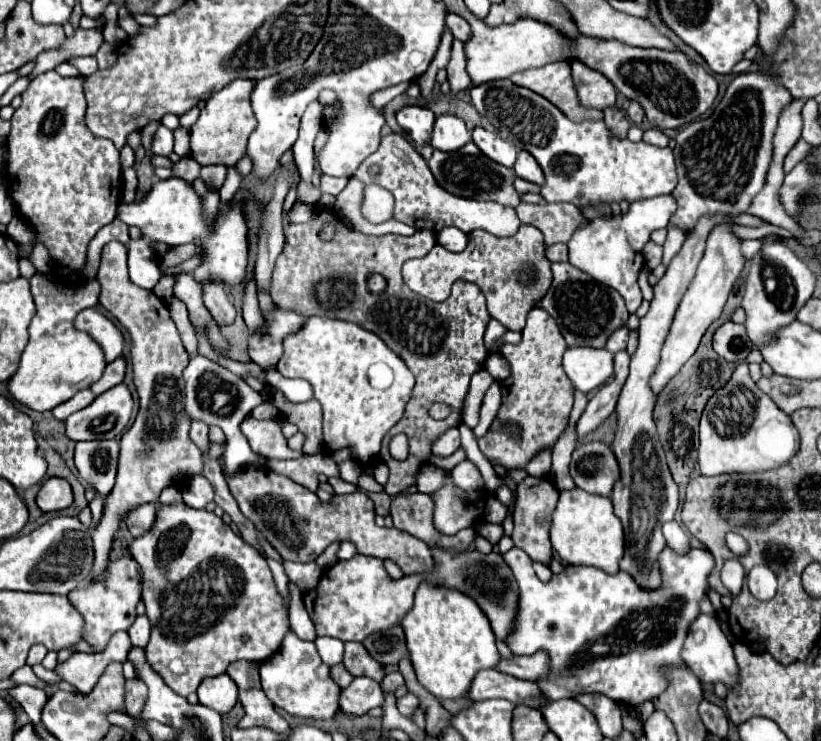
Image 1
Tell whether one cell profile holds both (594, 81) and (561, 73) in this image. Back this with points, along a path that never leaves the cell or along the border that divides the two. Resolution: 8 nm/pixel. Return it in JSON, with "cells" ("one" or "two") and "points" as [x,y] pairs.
{"cells":"two","points":[[570,62],[572,68],[572,77],[575,83],[579,104],[581,106],[584,106],[585,108],[592,108],[603,111]]}

